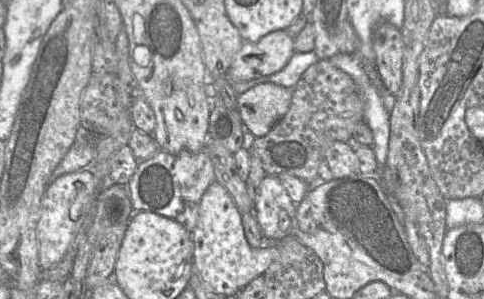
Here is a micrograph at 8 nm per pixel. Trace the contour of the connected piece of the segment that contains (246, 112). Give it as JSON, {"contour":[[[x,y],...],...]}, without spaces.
{"contour":[[[271,82],[254,86],[237,98],[237,109],[255,138],[267,135],[289,111],[293,89]]]}

